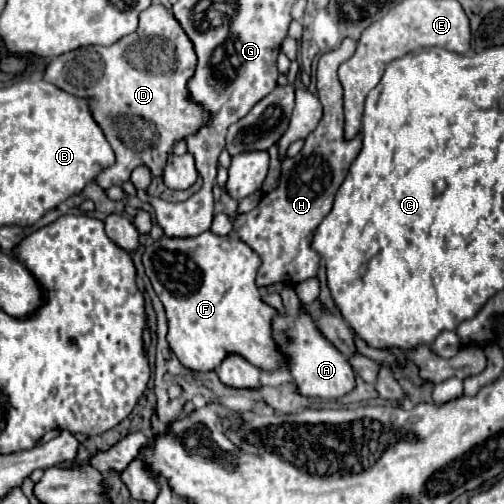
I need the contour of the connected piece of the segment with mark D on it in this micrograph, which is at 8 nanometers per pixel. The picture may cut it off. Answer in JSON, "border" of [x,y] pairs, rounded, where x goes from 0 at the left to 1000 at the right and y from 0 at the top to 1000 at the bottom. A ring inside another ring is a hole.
{"border":[[[306,4],[298,16],[290,16],[290,24],[278,24],[274,40],[278,40],[274,60],[238,75],[230,87],[171,91],[171,95],[131,103],[99,119],[87,139],[87,159],[99,159],[99,167],[107,167],[111,175],[123,175],[127,183],[139,183],[143,190],[175,198],[179,226],[187,230],[190,246],[202,254],[210,278],[218,282],[230,306],[230,325],[218,333],[206,333],[187,353],[187,361],[198,365],[202,373],[242,369],[250,357],[258,357],[258,341],[282,325],[302,337],[302,349],[321,349],[321,333],[329,329],[333,306],[341,302],[345,282],[353,274],[369,274],[385,266],[413,238],[413,226],[401,218],[401,210],[373,202],[369,194],[369,163],[385,147],[389,107],[361,52],[317,4]]]}

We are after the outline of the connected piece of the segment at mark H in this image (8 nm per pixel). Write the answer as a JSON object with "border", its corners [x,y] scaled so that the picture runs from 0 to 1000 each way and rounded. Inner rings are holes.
{"border":[[[687,75],[671,95],[647,103],[631,119],[627,175],[631,194],[643,210],[643,230],[635,246],[611,266],[603,294],[583,313],[560,317],[552,373],[532,381],[504,417],[472,425],[464,433],[464,460],[480,480],[488,480],[520,516],[508,548],[508,563],[595,563],[623,552],[631,540],[635,508],[619,496],[619,468],[643,429],[655,421],[663,385],[671,381],[679,357],[690,345],[694,325],[714,302],[718,266],[698,278],[683,278],[683,226],[679,226],[679,167],[671,159],[671,131],[687,123],[706,99],[706,83]],[[563,353],[563,357],[560,357]]]}

